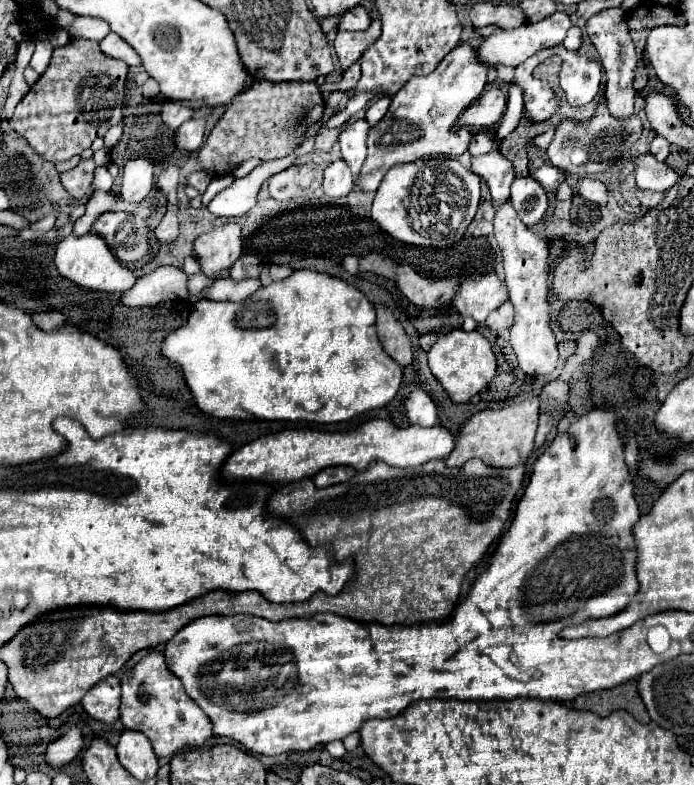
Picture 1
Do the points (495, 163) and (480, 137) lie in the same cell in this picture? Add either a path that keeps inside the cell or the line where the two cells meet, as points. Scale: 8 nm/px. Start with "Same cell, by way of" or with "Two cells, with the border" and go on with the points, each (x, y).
Two cells, with the border (472, 157), (483, 156), (483, 154), (487, 154), (487, 152), (490, 152), (492, 148), (493, 137)

